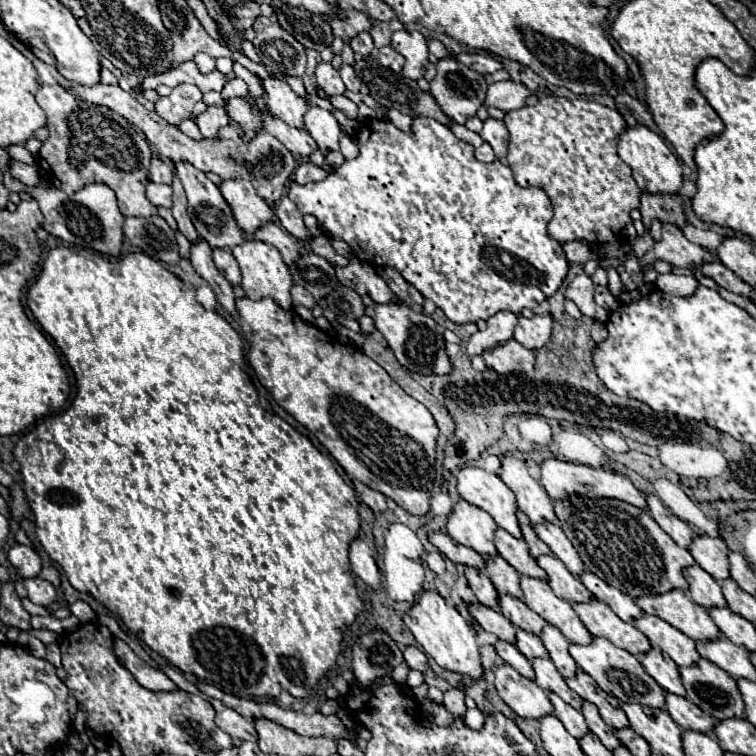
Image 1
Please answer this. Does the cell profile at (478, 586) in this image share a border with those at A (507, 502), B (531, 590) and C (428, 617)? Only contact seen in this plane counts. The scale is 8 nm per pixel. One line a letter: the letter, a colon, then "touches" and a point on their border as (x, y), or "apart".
A: apart
B: apart
C: apart

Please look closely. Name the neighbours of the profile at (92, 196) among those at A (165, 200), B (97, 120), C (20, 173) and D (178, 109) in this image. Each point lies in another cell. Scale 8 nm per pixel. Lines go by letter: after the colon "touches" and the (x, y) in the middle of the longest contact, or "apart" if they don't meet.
A: apart
B: touches (90, 184)
C: touches (36, 184)
D: apart

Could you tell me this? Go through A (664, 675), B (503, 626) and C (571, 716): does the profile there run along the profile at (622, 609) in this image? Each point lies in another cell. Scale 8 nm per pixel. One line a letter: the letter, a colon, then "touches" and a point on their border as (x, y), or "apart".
A: apart
B: apart
C: apart

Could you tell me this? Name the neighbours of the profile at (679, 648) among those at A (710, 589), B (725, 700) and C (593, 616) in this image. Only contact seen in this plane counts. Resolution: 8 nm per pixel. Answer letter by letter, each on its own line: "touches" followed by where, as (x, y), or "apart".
A: apart
B: touches (690, 666)
C: touches (643, 633)

